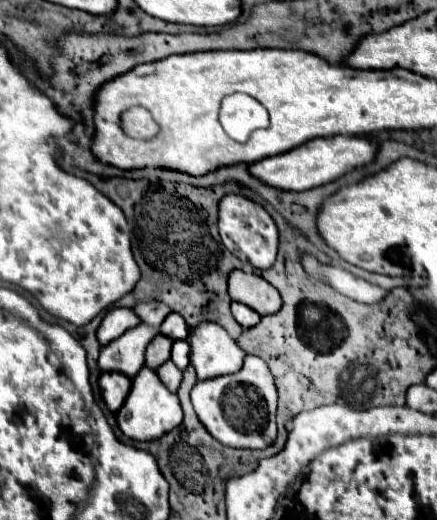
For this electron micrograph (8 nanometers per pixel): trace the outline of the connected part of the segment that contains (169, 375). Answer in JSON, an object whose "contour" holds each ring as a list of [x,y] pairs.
{"contour":[[[167,360],[167,364],[163,364],[161,368],[157,368],[155,372],[157,372],[159,380],[165,384],[165,388],[169,388],[169,392],[175,394],[177,388],[179,388],[179,380],[181,380],[179,368],[171,360]]]}

